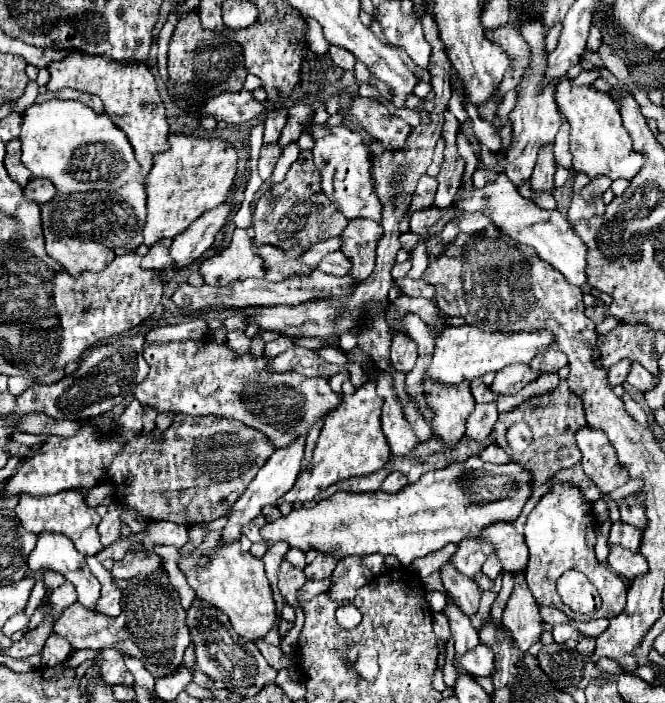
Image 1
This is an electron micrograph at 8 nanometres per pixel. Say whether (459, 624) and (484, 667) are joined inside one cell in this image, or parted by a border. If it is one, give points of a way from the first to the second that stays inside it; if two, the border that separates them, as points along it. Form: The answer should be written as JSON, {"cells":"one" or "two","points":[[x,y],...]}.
{"cells":"two","points":[[456,658],[464,656],[464,654],[468,652],[468,650],[475,648],[478,644],[481,643]]}

